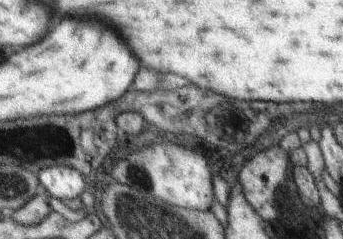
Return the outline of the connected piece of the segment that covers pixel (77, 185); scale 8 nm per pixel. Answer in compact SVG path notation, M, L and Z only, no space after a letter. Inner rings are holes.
M55 165L42 169L38 174L42 186L51 196L72 205L76 205L83 191L87 191L85 175L67 165Z

